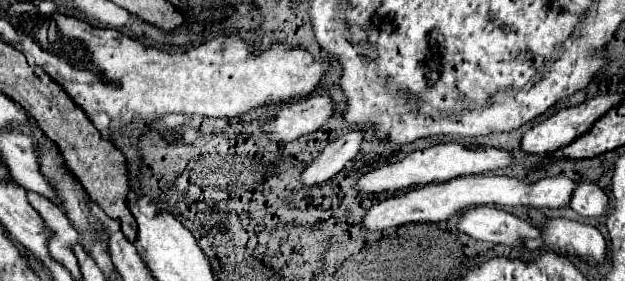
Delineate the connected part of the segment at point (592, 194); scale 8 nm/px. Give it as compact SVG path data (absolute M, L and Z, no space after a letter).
M580 183L574 193L570 207L582 217L602 217L608 211L608 195L594 183Z

